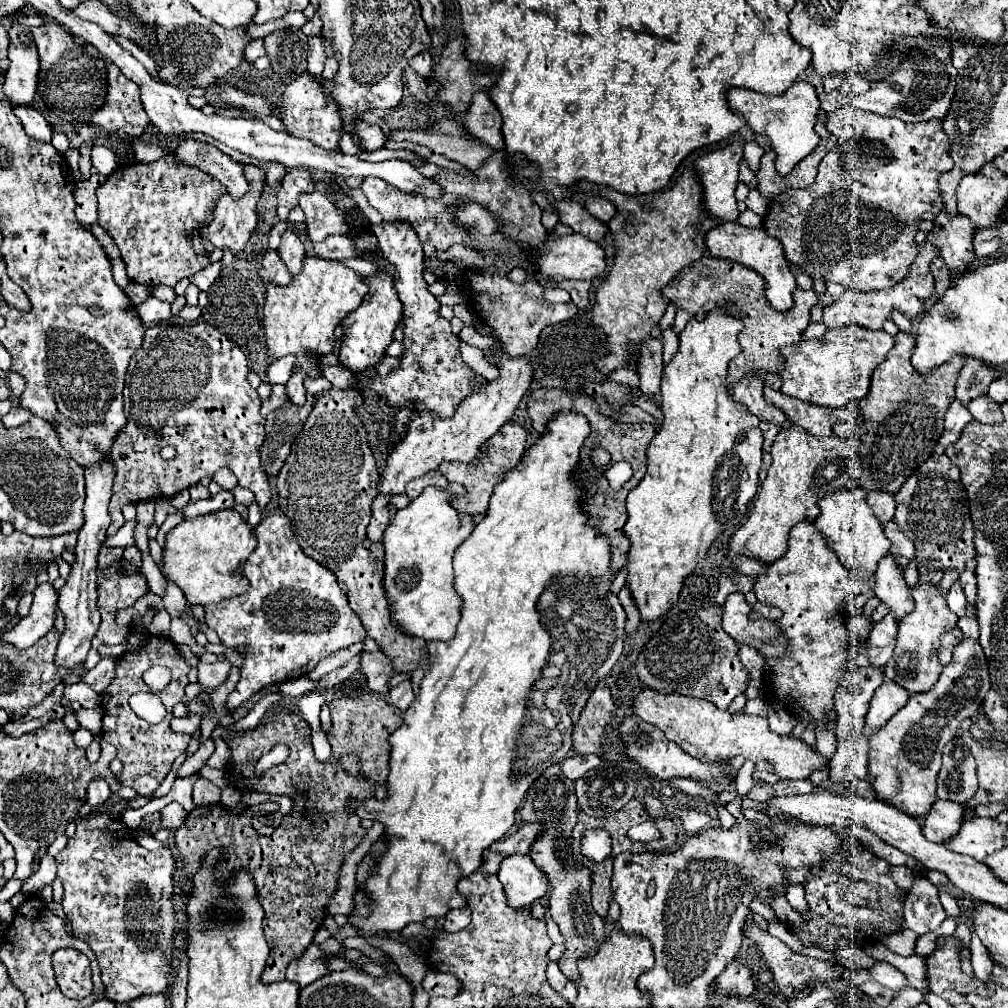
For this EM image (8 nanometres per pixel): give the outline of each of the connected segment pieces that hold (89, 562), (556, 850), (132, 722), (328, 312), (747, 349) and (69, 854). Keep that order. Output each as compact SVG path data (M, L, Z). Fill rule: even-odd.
M104 460L104 464L96 464L96 468L86 468L86 502L84 502L84 526L78 532L78 544L76 544L76 562L72 564L72 574L66 582L66 586L60 590L58 608L66 616L66 630L62 632L58 650L56 650L56 666L72 668L80 662L84 662L86 652L90 650L90 642L96 636L100 614L98 614L98 590L96 590L96 558L98 550L102 548L102 542L106 538L106 528L110 526L108 516L108 502L110 502L110 488L114 482L114 468L112 460Z
M552 764L550 768L546 768L542 776L534 782L534 786L526 792L522 808L520 808L520 820L522 820L522 826L540 824L544 828L530 848L530 858L546 874L550 882L548 910L554 922L560 926L562 936L566 938L564 942L566 952L558 960L558 966L570 980L576 980L578 978L576 960L596 952L596 948L606 940L606 928L602 918L592 910L592 904L590 904L590 886L592 886L590 868L586 868L572 854L572 830L578 822L578 808L576 808L574 782L564 780L560 772L560 764Z
M150 636L146 640L146 644L136 650L136 652L126 652L116 660L116 674L112 684L108 686L108 690L102 694L102 710L104 710L104 718L102 718L102 738L106 742L110 742L112 746L116 746L118 754L116 758L122 762L122 772L118 774L118 780L124 786L132 786L140 796L148 796L152 794L162 780L166 778L170 766L174 764L174 760L178 756L182 756L188 748L188 742L192 736L188 734L178 734L170 728L170 716L172 716L172 706L178 704L184 696L184 688L188 686L188 672L190 666L184 662L184 658L178 654L176 644L166 638L166 636ZM154 666L166 666L172 670L172 682L164 692L158 692L158 696L162 698L162 704L166 706L166 716L160 724L148 724L146 720L142 720L140 716L134 714L134 710L128 704L128 698L134 692L150 692L150 688L144 684L142 674Z
M306 256L304 266L296 278L288 286L280 286L270 282L266 288L266 304L264 304L264 326L266 326L266 342L268 354L272 358L280 358L286 354L296 356L296 366L300 368L292 378L286 382L288 398L294 404L306 402L306 390L302 386L304 376L320 376L318 366L306 352L322 356L332 352L334 348L334 328L342 322L342 318L360 306L364 300L364 278L358 276L352 268L344 266L342 262L324 260L318 256Z
M702 256L700 260L682 268L672 278L672 282L668 282L662 294L672 302L676 302L678 308L688 310L696 318L702 318L708 310L726 306L732 312L732 316L744 320L744 328L738 334L742 352L734 360L730 360L730 370L726 378L726 384L730 388L750 370L780 372L780 368L784 366L784 360L780 360L780 348L802 340L802 334L810 324L810 308L818 304L818 294L814 292L814 288L810 290L798 288L794 292L794 306L786 312L776 312L768 304L768 298L764 296L764 278L752 272L752 268L742 268L734 260L714 256Z
M92 812L76 818L76 834L56 856L58 878L64 884L64 914L72 922L72 934L88 942L96 954L104 996L112 1002L130 1002L136 996L164 994L168 990L178 932L174 908L176 860L172 852L150 852L128 834L132 834L132 830L118 816Z

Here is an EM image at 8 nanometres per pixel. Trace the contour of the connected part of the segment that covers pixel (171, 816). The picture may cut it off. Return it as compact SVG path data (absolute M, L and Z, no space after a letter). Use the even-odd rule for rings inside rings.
M170 802L160 814L162 814L162 822L160 822L160 826L152 826L150 834L156 834L156 830L160 830L160 828L178 830L184 824L186 816L188 816L188 812L178 802Z

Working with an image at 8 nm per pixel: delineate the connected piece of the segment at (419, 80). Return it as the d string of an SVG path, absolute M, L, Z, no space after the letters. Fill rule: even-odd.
M408 68L408 70L404 72L404 76L406 76L406 86L408 86L408 92L412 92L412 94L416 96L416 100L418 100L418 102L428 104L430 100L426 98L426 88L428 88L426 78L422 78L420 74L416 74L412 68Z

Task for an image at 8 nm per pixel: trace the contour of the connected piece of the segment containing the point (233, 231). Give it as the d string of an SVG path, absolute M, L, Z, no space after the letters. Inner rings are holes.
M244 164L244 178L248 178L248 184L250 184L250 190L244 194L244 200L232 200L232 196L228 196L228 192L224 192L224 196L220 196L220 202L216 202L216 208L212 208L212 220L200 228L200 234L204 238L208 238L216 248L224 250L232 250L234 256L244 252L244 246L252 234L252 230L256 228L256 202L262 194L262 188L264 188L264 178L266 178L266 172L254 164Z

